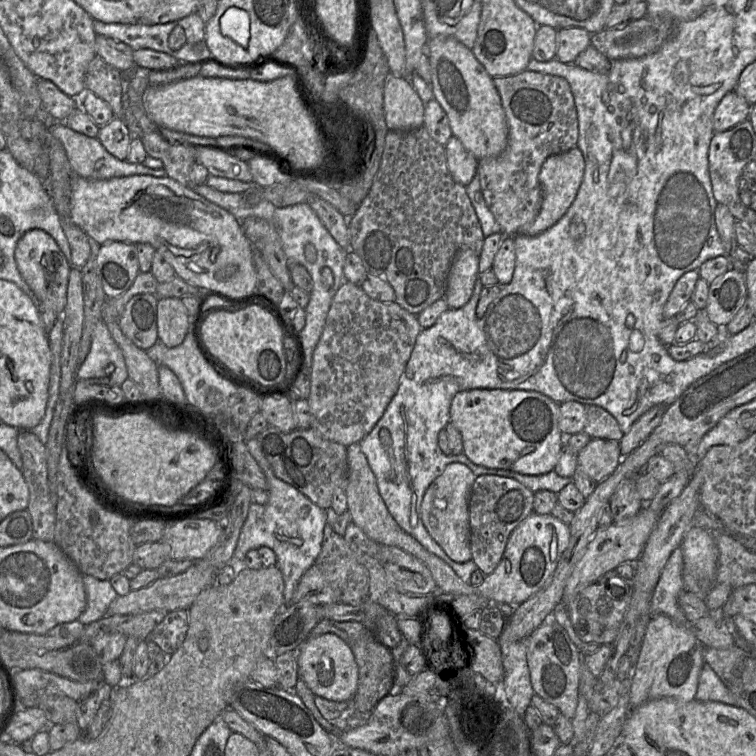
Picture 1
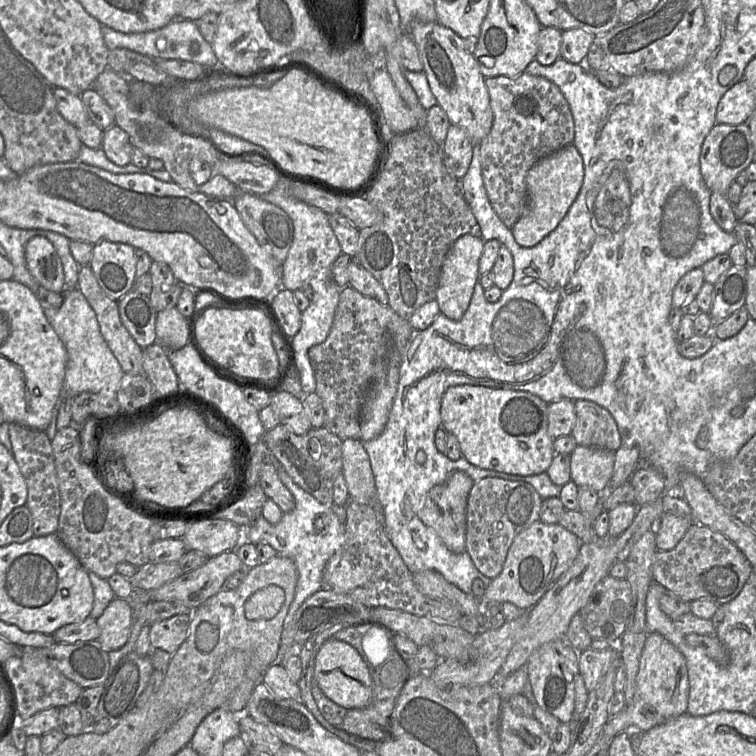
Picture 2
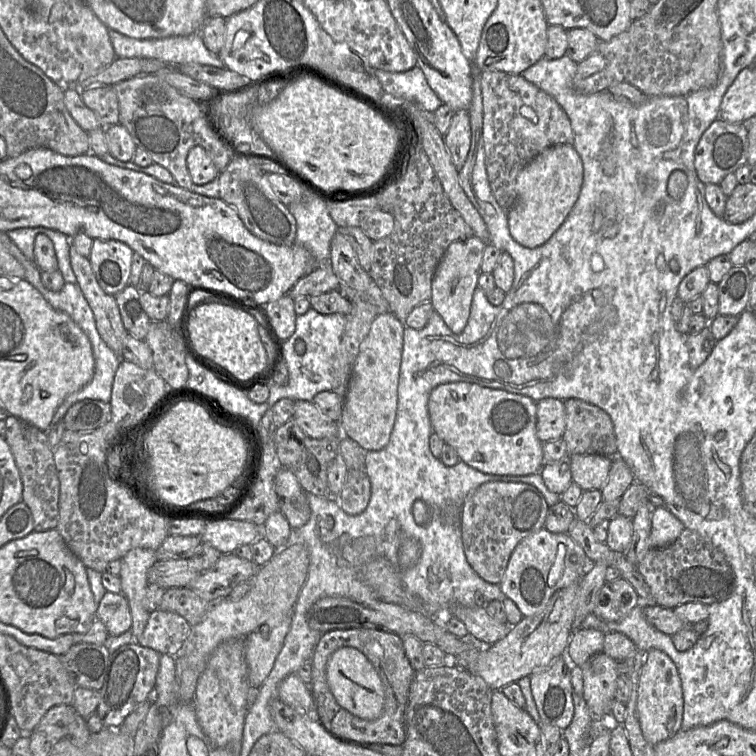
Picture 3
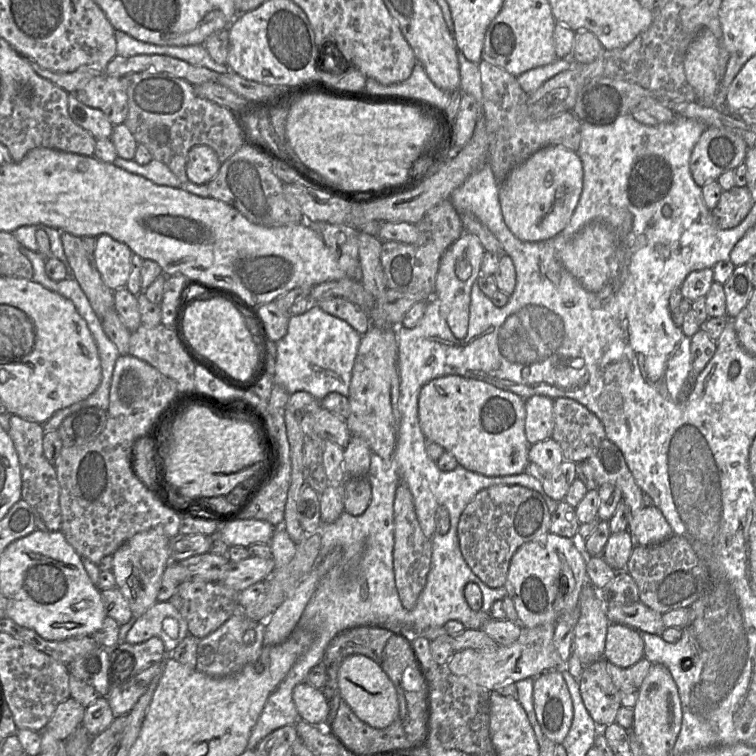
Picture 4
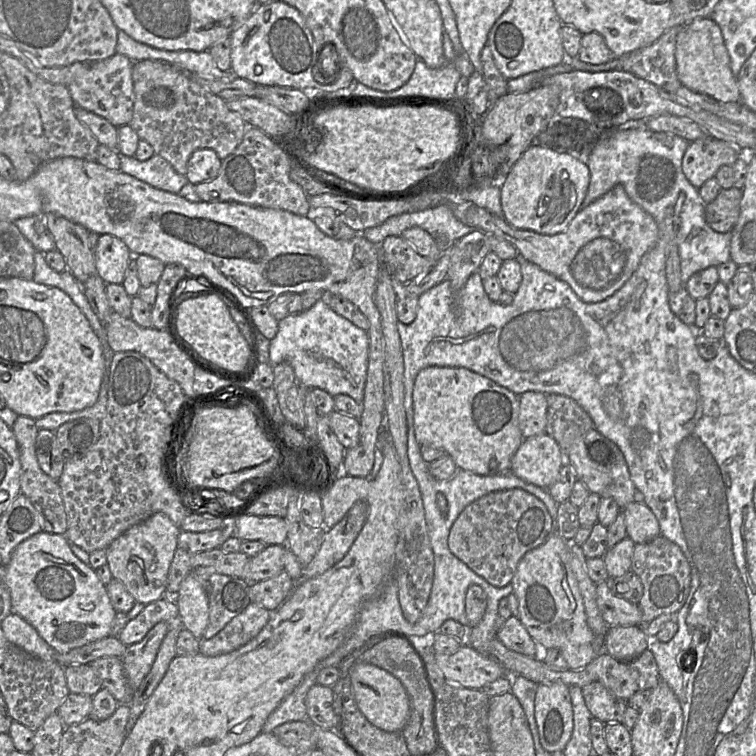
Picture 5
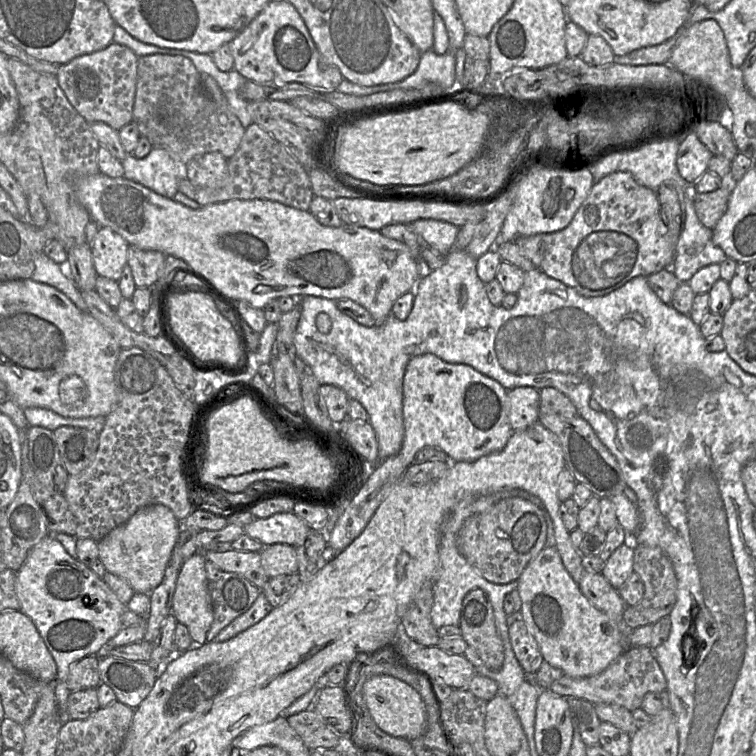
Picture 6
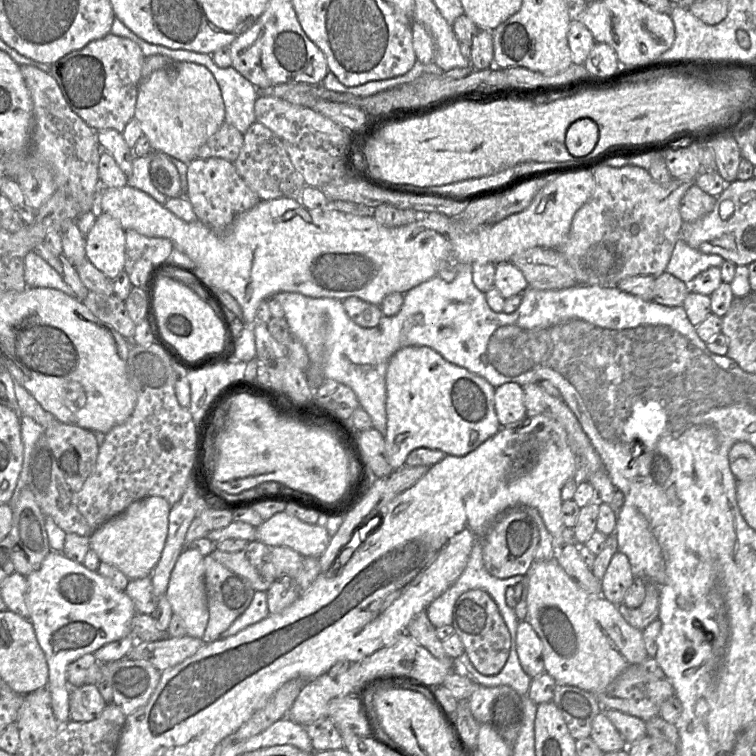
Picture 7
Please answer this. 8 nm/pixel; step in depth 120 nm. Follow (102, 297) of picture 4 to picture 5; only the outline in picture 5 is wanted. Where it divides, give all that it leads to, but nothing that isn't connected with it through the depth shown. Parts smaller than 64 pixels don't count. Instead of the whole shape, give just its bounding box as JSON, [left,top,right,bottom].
[46,213,96,283]

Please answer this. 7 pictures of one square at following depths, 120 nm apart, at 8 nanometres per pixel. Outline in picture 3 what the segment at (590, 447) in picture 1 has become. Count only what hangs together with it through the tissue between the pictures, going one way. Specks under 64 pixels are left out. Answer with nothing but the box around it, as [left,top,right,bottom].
[570,454,613,491]

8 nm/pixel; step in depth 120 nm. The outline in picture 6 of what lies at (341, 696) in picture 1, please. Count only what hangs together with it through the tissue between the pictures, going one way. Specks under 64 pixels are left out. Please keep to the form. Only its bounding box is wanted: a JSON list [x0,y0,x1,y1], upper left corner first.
[362,675,426,740]

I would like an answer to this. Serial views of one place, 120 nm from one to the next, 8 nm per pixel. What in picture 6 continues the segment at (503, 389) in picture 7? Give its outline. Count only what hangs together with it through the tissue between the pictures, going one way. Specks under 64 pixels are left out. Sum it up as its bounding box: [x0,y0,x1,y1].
[507,387,540,431]

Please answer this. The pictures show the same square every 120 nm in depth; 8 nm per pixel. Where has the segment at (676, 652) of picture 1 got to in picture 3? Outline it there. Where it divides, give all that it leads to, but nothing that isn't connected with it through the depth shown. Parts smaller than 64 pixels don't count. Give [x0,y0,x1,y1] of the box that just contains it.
[636,649,683,745]

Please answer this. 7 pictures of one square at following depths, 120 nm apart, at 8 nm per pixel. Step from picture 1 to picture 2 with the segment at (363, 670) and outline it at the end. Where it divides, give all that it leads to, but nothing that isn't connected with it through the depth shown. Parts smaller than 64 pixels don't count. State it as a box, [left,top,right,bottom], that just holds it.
[312,622,410,741]

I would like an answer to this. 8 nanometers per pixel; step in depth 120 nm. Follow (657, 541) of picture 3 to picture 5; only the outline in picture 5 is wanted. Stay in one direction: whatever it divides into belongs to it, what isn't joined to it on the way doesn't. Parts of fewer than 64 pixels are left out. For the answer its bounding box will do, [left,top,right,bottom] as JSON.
[621,502,660,544]

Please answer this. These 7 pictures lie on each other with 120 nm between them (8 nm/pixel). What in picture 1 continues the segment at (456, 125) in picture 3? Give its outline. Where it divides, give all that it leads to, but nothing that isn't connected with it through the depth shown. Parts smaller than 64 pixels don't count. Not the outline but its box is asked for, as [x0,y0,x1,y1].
[444,135,478,186]

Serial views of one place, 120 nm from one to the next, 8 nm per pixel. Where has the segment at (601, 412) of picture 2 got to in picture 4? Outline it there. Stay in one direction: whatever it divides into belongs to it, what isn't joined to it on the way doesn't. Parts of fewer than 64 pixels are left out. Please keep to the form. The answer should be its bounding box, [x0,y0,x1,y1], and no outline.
[552,398,606,463]

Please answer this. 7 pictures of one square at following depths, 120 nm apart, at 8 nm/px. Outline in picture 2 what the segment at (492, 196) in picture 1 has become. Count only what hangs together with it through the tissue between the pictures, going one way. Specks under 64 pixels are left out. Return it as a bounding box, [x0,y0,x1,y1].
[480,72,575,228]

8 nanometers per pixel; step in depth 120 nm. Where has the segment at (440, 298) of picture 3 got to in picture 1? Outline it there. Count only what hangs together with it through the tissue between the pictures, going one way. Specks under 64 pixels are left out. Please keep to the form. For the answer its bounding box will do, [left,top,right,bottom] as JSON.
[444,249,479,308]

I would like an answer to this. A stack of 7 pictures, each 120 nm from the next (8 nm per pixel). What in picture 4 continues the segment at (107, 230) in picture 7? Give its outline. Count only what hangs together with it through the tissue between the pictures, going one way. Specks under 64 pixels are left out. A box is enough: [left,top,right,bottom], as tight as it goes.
[94,235,132,291]

